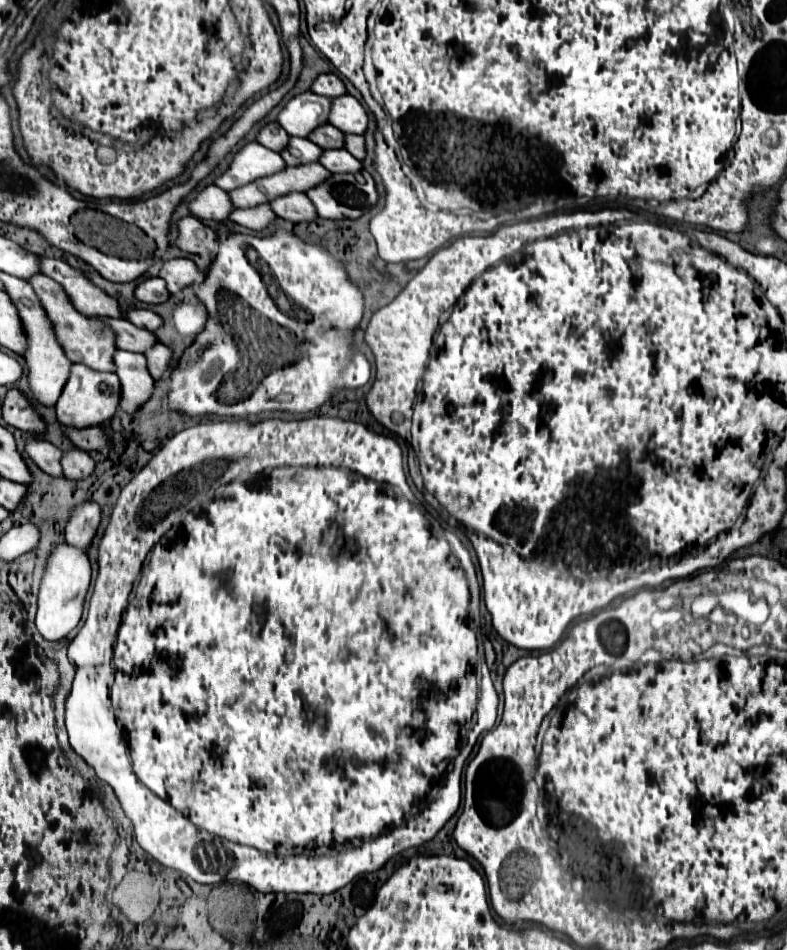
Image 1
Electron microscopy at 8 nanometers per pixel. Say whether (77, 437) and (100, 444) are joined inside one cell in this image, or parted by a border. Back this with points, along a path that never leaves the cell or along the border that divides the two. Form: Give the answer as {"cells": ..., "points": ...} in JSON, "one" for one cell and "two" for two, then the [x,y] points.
{"cells":"one","points":[[86,434]]}

